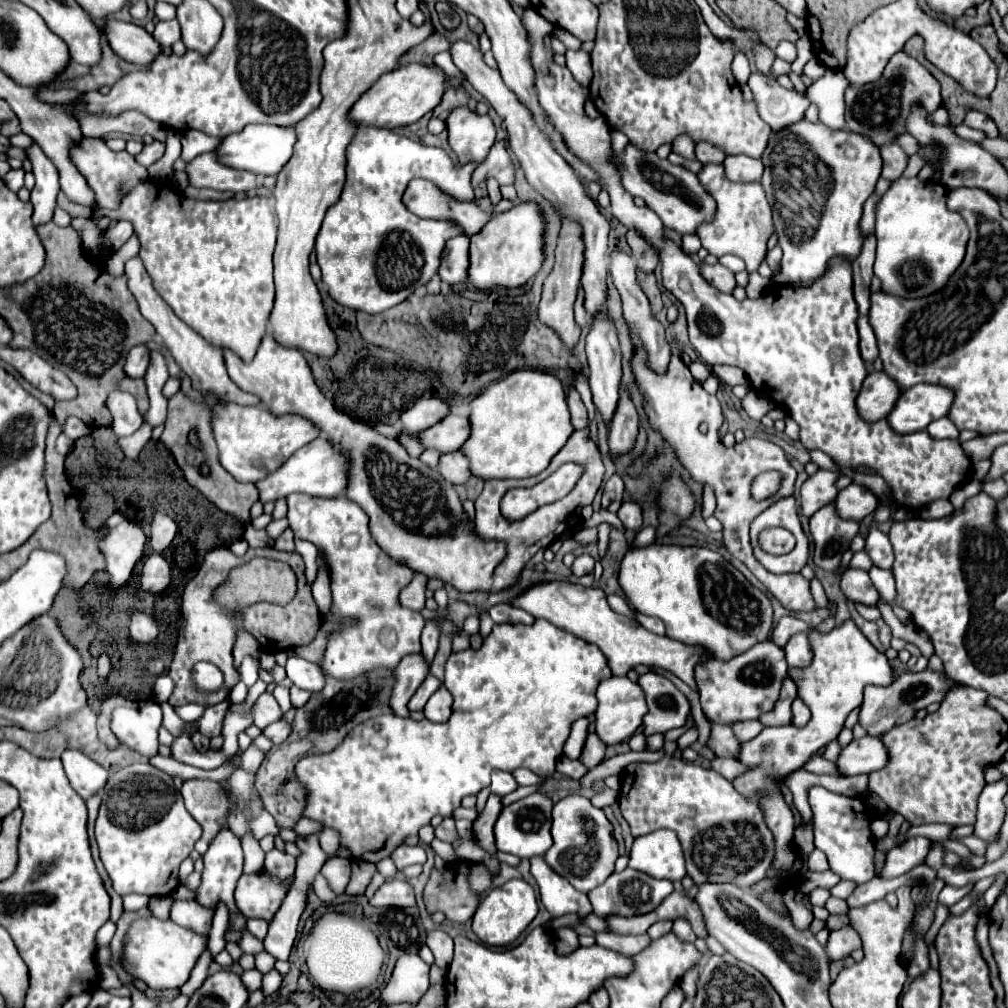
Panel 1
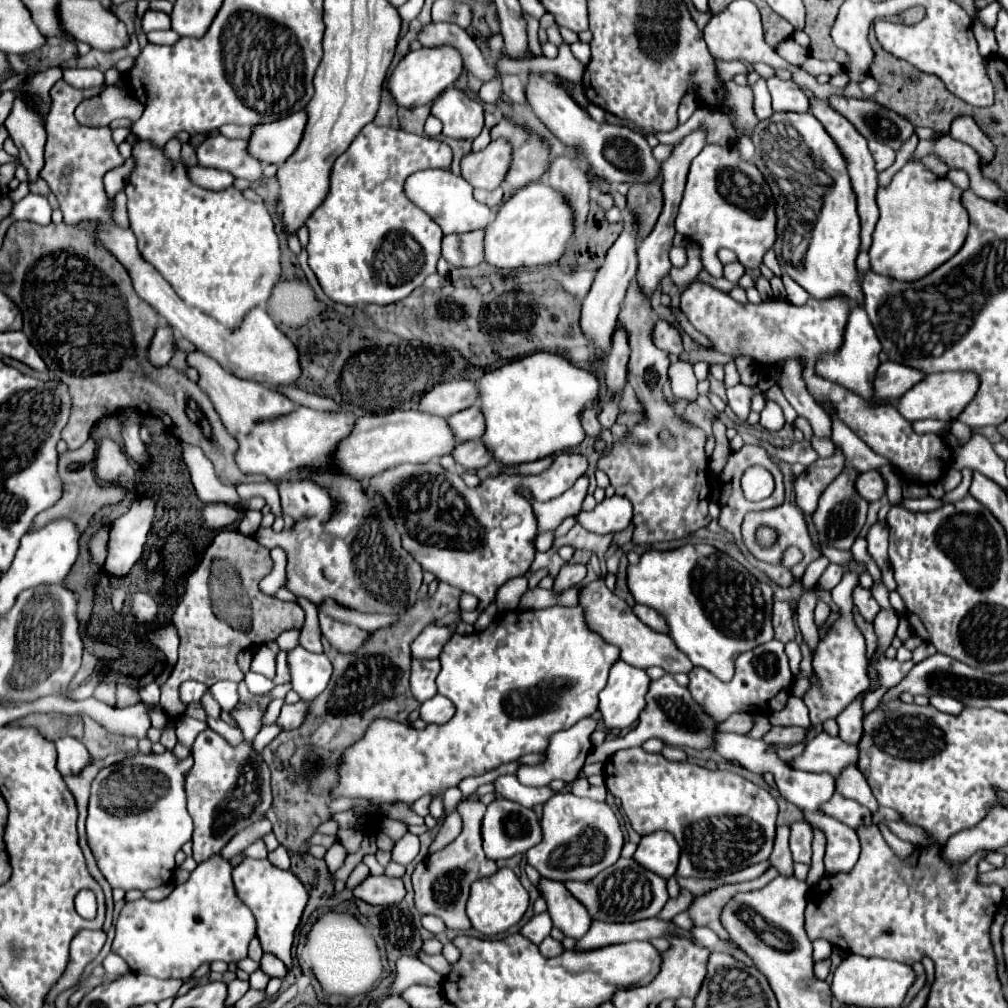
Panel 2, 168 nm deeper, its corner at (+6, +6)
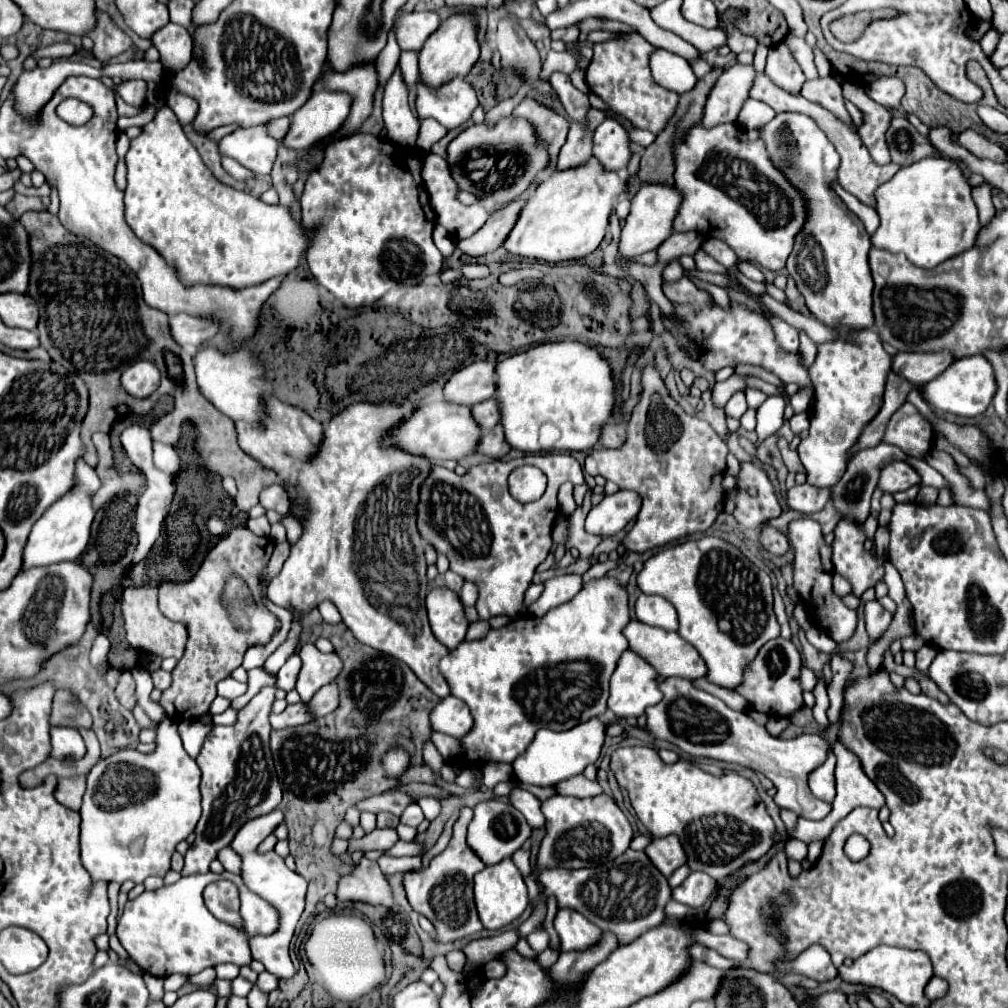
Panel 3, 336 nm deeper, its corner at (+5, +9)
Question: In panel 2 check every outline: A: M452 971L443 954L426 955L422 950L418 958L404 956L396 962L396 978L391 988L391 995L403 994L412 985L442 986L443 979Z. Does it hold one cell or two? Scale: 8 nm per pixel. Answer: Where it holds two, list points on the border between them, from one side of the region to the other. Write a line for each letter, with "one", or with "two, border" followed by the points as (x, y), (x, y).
A: two, border (418, 957), (431, 966), (444, 977)

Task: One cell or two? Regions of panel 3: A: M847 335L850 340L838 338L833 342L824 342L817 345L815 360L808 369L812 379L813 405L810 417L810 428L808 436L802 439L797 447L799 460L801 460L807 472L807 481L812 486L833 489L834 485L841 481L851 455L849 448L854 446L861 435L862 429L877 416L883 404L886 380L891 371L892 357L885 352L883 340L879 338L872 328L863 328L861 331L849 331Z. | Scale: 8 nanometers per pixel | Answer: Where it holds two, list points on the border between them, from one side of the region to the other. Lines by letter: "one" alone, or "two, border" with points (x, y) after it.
A: one

